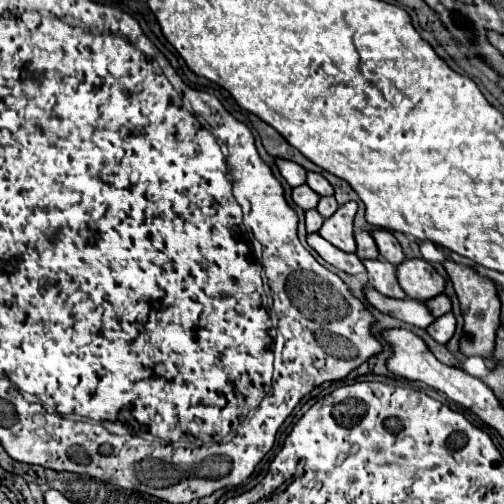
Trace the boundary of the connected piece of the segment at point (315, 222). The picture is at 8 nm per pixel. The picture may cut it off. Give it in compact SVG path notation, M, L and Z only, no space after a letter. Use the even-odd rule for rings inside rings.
M313 208L305 212L305 224L307 224L307 232L317 232L323 224L323 216Z

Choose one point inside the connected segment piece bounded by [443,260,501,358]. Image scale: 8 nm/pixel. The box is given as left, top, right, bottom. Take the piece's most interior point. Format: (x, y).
(480, 306)

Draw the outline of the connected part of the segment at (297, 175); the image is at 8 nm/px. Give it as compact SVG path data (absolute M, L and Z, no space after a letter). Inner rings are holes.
M275 158L275 164L277 164L281 176L289 182L289 186L305 184L305 168L301 168L299 164L295 164L291 160L279 160L279 158Z

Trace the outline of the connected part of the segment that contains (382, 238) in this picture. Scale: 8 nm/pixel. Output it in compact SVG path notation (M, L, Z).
M375 228L373 232L371 232L371 236L373 236L373 240L375 240L375 244L377 244L377 248L379 248L379 254L387 260L387 262L391 262L391 264L399 264L405 256L403 256L403 252L401 252L401 246L399 246L399 242L397 242L397 238L393 236L393 232L389 232L389 230L379 230L379 228Z

